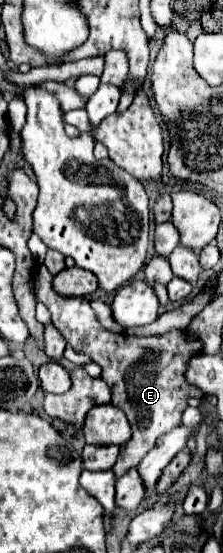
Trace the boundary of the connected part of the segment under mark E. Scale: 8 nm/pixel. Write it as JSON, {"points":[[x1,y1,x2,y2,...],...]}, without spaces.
{"points":[[44,265,36,273,36,297,42,301,50,315,54,327,62,337,78,351,86,353,102,367,102,379,112,387,112,405,120,407,132,427,132,437,120,447,116,465,112,467,114,475,120,477,130,467,136,467,144,455,156,445,156,439,174,427,180,425,180,417,188,405,190,397,202,397,198,387,186,381,188,361,194,355,200,355,204,345,202,341,186,329,172,329,164,335,152,337,126,337,122,333,110,333,96,323,88,299,60,299,52,291,52,275]]}

